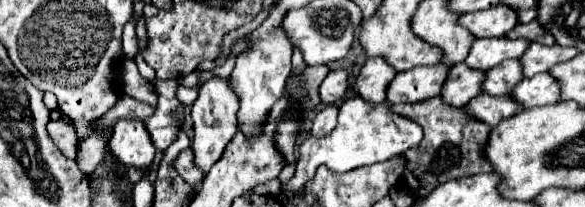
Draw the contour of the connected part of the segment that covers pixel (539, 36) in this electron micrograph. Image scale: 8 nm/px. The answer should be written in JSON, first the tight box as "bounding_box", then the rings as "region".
{"bounding_box":[507,20,555,46],"region":[[[535,20],[529,22],[529,24],[517,24],[517,26],[513,28],[513,32],[509,32],[507,36],[509,36],[509,38],[519,38],[519,36],[523,36],[523,38],[527,38],[527,40],[531,40],[531,42],[539,42],[539,44],[545,44],[545,46],[555,44],[553,36],[545,34],[545,28],[541,28],[541,24],[537,24]]]}

